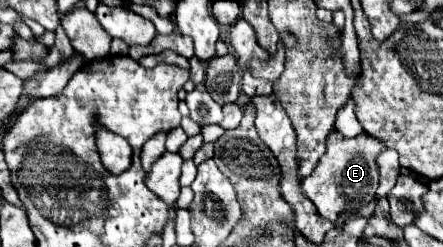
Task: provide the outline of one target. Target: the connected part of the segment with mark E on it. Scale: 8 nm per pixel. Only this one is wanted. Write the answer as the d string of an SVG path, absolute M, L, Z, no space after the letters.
M332 132L326 140L326 152L318 160L314 172L302 178L302 194L314 202L318 214L330 222L336 222L340 214L358 210L360 206L376 198L378 188L378 166L374 158L384 150L380 140L362 134L358 138L344 138L340 132Z

